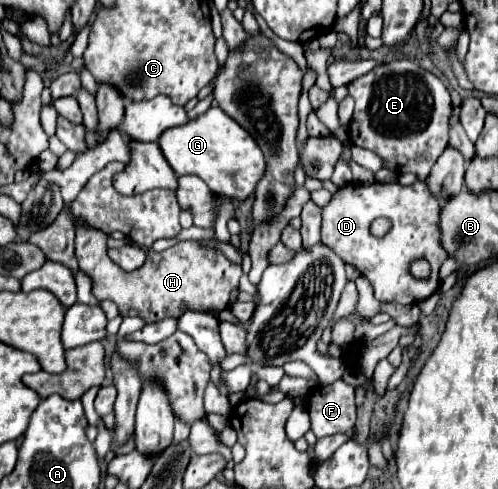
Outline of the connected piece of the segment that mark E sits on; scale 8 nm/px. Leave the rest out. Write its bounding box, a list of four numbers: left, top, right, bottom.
[349,60,451,180]

